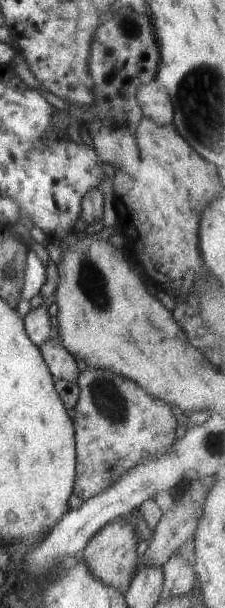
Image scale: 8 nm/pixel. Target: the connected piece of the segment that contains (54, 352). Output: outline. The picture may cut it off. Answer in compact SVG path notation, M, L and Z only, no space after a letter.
M55 338L46 340L39 350L54 380L76 381L78 379L80 370L76 358L61 346L58 340Z

